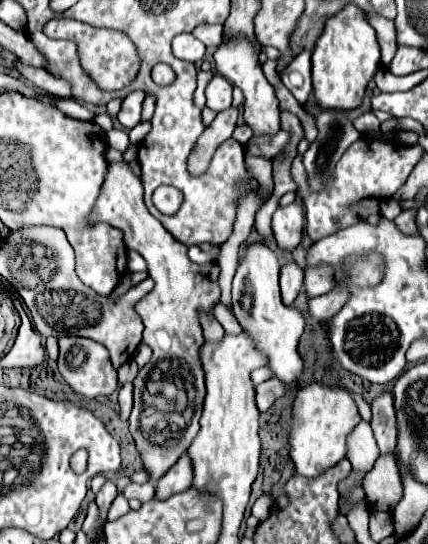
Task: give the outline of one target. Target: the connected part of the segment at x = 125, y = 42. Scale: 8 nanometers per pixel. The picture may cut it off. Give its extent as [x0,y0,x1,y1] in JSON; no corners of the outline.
[43,17,139,91]

